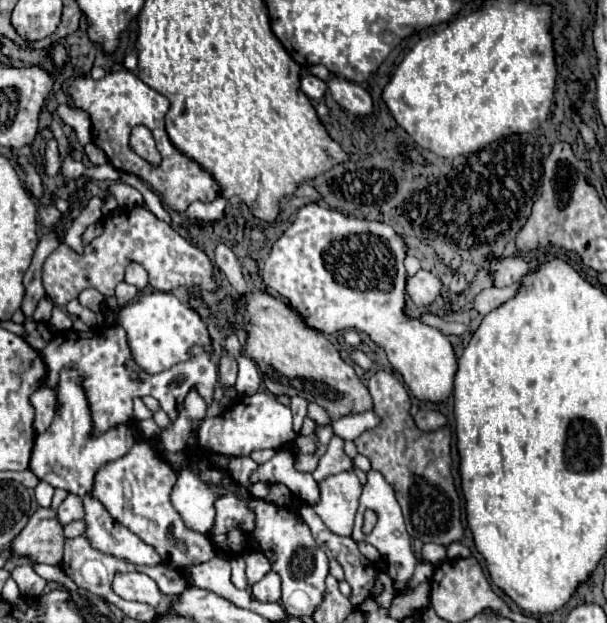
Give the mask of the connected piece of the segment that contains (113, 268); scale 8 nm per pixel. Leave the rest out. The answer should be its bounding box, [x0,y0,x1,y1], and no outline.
[43,208,215,306]

